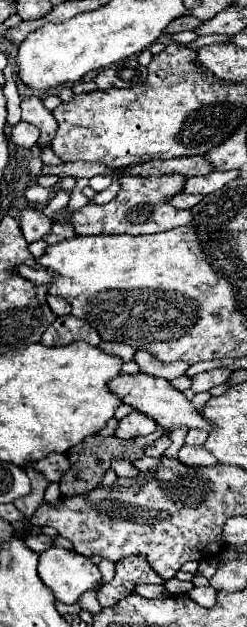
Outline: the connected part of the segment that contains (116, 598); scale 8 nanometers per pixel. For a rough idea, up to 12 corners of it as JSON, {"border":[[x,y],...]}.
{"border":[[145,555],[117,561],[115,577],[97,591],[117,605],[141,583],[165,585]]}

